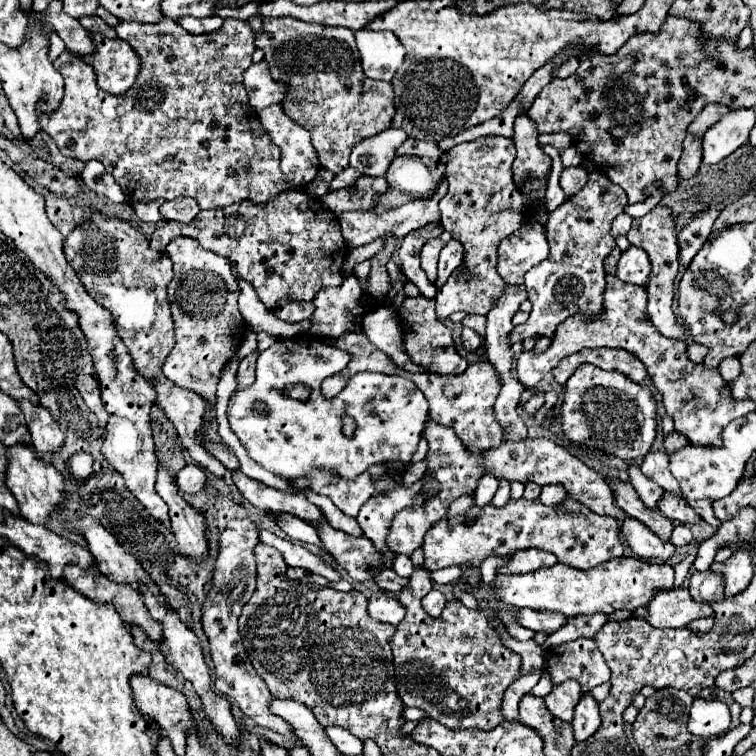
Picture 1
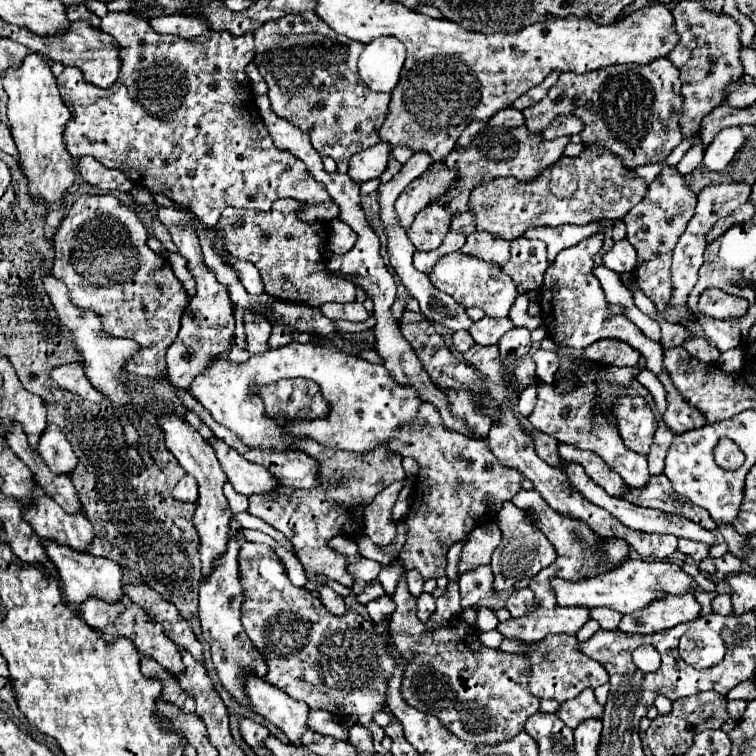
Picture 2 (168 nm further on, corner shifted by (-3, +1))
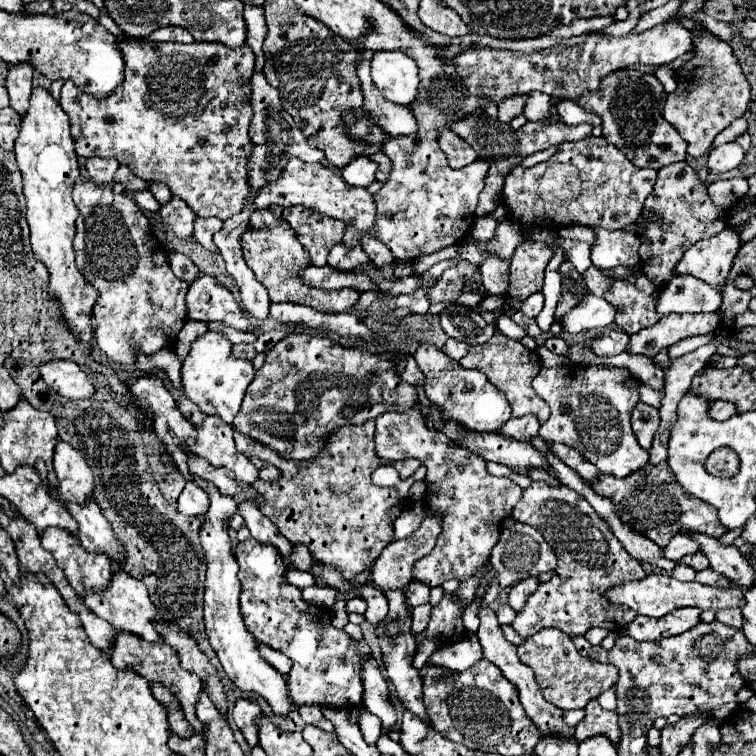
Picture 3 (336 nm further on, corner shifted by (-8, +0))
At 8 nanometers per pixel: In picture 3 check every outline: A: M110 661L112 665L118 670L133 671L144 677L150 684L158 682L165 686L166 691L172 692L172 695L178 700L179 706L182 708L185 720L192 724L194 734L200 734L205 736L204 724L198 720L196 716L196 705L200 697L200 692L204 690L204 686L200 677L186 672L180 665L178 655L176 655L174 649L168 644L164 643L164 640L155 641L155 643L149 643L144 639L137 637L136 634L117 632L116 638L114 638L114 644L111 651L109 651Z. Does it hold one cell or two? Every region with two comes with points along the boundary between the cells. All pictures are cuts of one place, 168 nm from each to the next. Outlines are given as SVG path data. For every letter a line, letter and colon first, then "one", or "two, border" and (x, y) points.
A: one

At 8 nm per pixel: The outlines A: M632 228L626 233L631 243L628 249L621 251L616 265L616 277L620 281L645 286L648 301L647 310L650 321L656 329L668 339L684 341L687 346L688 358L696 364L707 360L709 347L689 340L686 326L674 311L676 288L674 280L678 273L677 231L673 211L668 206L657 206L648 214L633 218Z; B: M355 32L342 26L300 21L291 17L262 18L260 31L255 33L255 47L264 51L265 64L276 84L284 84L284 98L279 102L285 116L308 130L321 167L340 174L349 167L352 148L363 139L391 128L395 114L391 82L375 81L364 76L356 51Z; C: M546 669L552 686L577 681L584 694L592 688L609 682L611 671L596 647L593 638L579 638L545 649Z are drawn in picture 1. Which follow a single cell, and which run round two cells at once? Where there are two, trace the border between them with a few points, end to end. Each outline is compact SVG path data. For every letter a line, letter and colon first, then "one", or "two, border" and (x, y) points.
A: two, border (631, 245), (639, 246), (646, 253), (650, 270), (645, 285)
B: one
C: one

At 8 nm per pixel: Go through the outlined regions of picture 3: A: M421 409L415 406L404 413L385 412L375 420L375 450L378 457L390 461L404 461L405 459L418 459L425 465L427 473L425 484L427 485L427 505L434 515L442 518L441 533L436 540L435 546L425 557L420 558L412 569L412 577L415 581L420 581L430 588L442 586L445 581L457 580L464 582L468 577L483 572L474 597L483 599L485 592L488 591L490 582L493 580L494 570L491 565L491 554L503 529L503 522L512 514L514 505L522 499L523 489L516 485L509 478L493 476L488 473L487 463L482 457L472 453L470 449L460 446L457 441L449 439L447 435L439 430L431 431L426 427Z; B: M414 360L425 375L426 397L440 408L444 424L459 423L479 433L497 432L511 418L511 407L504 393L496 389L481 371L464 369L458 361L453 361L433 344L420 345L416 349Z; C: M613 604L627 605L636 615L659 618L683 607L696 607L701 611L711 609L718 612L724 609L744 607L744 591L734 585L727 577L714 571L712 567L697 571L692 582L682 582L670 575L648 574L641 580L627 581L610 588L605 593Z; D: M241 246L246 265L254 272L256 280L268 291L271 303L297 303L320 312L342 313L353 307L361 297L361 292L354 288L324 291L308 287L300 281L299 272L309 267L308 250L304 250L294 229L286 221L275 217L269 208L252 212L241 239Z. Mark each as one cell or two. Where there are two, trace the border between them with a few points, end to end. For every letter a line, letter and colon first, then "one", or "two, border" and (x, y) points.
A: one
B: one
C: two, border (693, 580), (723, 588), (733, 584)
D: one

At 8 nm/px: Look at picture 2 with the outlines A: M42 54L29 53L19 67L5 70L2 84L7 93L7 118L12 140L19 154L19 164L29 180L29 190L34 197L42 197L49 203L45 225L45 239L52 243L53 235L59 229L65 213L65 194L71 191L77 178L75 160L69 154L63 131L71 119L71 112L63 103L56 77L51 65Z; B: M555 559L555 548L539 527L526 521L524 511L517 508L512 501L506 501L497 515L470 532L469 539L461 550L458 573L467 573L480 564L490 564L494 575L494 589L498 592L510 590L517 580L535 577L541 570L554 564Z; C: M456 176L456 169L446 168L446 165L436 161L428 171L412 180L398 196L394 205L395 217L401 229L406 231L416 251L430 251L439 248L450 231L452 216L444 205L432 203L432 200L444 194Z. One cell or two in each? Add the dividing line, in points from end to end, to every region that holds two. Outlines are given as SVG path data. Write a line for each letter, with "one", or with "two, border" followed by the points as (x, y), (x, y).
A: one
B: two, border (493, 518), (501, 533), (501, 539), (492, 552), (489, 560), (490, 563)
C: two, border (431, 203), (425, 205), (417, 213), (410, 226), (405, 230)

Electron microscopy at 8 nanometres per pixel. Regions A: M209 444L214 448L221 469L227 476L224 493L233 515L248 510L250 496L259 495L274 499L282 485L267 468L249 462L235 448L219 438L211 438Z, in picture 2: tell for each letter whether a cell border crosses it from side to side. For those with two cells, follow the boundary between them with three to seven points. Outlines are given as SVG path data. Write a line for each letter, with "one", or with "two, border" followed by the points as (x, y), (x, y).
A: two, border (228, 480), (232, 487), (247, 499)

